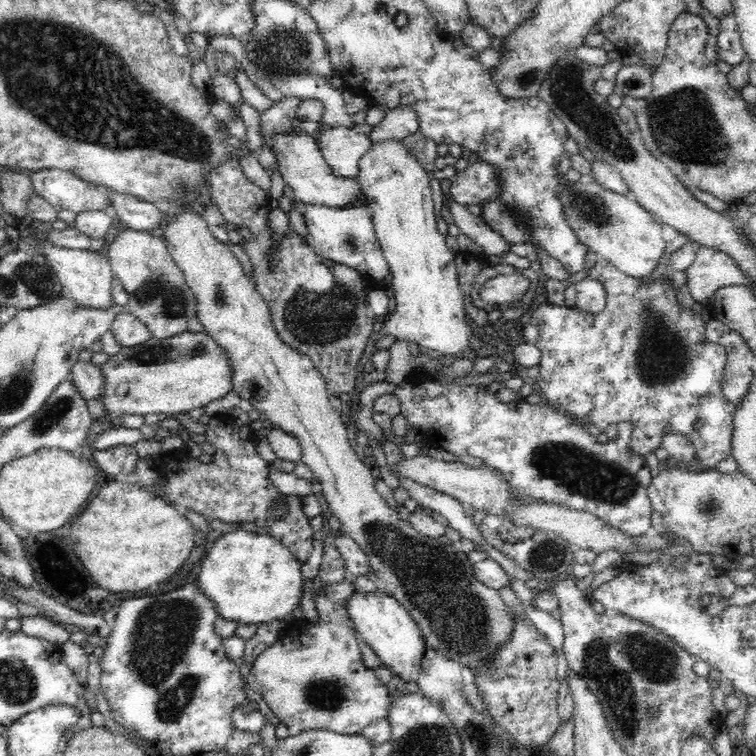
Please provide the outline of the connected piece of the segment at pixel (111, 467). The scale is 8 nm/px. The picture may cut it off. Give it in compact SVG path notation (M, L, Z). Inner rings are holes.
M120 444L120 446L112 446L106 450L94 450L90 455L94 456L98 466L106 474L120 474L120 472L130 474L136 466L136 460L138 460L138 453L134 447L135 445Z

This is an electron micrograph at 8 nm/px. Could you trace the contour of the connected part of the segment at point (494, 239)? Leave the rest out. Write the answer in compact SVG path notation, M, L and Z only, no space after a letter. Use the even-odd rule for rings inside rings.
M452 197L446 198L446 204L454 217L454 225L471 238L481 252L496 257L502 257L511 252L509 242L480 217L470 214L466 208L461 207L460 203L454 202Z

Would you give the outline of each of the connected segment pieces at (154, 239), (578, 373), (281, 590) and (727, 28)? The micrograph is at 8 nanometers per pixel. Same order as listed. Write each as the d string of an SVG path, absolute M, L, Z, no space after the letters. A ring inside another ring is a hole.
M127 228L114 238L114 242L110 244L108 251L108 261L115 278L123 284L125 291L129 294L127 311L136 316L149 329L150 336L154 339L164 340L187 332L188 321L197 316L196 295L193 294L192 289L185 282L180 268L170 259L164 241L160 240L160 237L153 232Z
M599 259L596 265L588 270L588 277L599 280L606 289L606 306L602 312L592 314L592 312L582 312L575 306L556 305L542 300L534 308L530 319L524 325L524 341L536 345L541 352L539 362L540 373L536 378L535 388L542 397L542 401L554 408L558 412L570 414L570 417L578 421L583 426L590 423L600 428L600 432L605 432L608 440L615 442L618 438L618 424L620 422L630 422L632 424L631 440L629 444L630 452L636 456L644 457L648 452L654 452L658 446L662 446L666 434L680 434L688 438L694 447L698 462L706 469L715 469L718 462L726 460L732 456L732 434L733 434L733 408L734 406L726 400L721 389L724 364L726 364L725 348L707 341L706 323L702 320L700 314L694 314L692 310L680 310L676 302L676 290L674 289L674 280L671 280L669 271L663 274L663 278L651 285L643 285L642 277L628 276L615 268L610 262ZM700 420L702 427L694 428L694 421Z
M248 528L224 533L218 538L200 564L200 578L196 580L198 589L213 606L218 604L220 616L226 620L238 620L244 624L260 624L271 620L288 620L293 610L302 604L301 564L292 551L280 540L264 532L253 532Z
M732 15L719 18L717 51L721 60L728 62L731 66L741 63L747 55L737 32L736 17Z

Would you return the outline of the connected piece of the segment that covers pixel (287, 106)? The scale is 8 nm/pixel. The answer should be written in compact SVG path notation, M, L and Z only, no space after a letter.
M284 98L281 101L274 102L274 104L264 110L260 111L260 125L262 129L266 131L275 131L279 129L279 132L293 132L295 130L293 126L294 116L297 116L300 99L296 98Z

